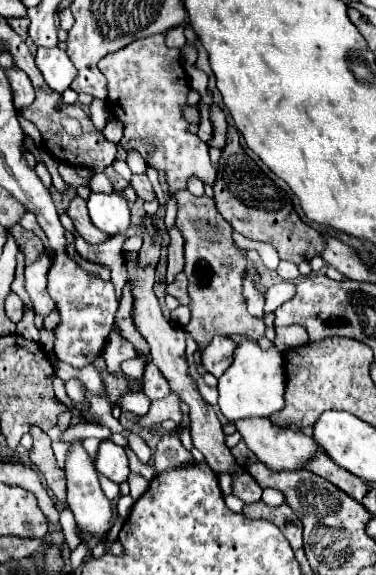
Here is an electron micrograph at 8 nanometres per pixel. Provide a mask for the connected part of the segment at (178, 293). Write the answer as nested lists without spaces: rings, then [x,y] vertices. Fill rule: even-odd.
[[[180,272],[176,276],[176,280],[166,288],[166,292],[172,294],[172,296],[176,296],[180,300],[180,304],[188,306],[190,304],[190,298],[188,298],[188,278],[186,278],[186,274]]]

